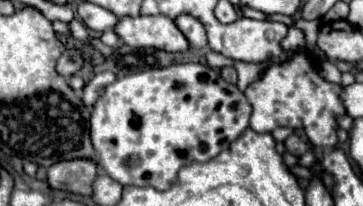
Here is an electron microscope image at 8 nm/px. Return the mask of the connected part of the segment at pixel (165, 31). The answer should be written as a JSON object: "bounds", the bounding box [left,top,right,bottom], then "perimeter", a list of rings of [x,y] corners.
{"bounds":[114,16,188,52],"perimeter":[[[122,16],[114,32],[132,48],[156,48],[166,52],[188,50],[188,40],[166,16]]]}

